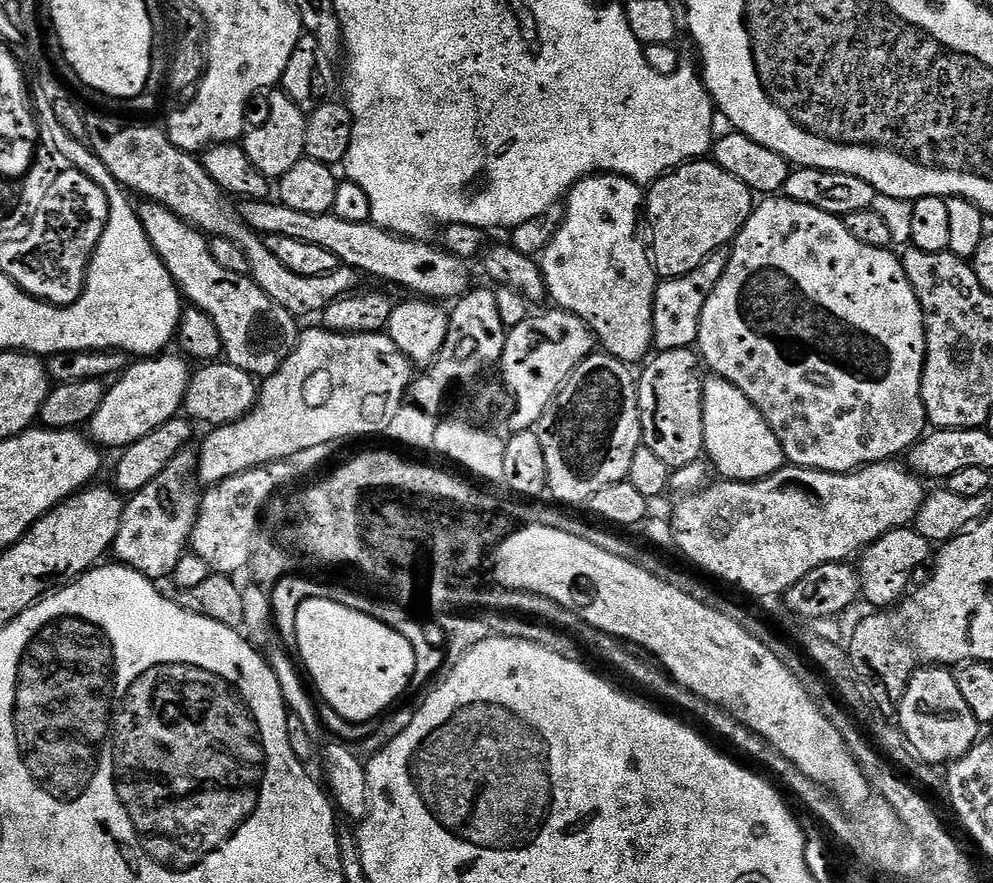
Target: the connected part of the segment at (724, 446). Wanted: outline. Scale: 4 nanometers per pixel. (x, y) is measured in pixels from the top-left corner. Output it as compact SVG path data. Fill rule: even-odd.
M715 374L705 379L702 390L702 422L704 423L704 451L707 459L712 459L712 464L721 473L721 477L730 480L764 480L773 476L785 467L784 451L766 418L730 382L726 382Z

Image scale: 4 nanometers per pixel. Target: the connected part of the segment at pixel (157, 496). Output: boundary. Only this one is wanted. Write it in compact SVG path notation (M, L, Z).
M195 451L180 452L174 462L170 462L170 466L166 466L166 470L162 470L154 482L150 482L150 486L142 486L142 490L135 492L124 505L111 551L114 556L116 552L115 559L119 563L134 569L150 581L160 582L163 576L164 579L172 577L174 566L178 566L178 562L182 562L189 551L192 527L200 513L201 493L196 492L198 484L194 479L197 464Z

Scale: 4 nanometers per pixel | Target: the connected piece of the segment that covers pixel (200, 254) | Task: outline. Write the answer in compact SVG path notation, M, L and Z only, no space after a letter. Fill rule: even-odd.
M144 202L139 205L140 221L146 230L146 238L154 246L158 258L171 274L176 287L180 289L181 297L191 307L200 308L210 318L214 318L214 326L218 326L218 334L224 347L223 359L229 364L238 366L238 370L246 370L254 378L267 378L274 375L282 366L284 359L292 353L298 339L297 317L291 316L282 306L278 306L264 291L253 282L251 276L230 274L230 270L222 270L222 265L214 258L209 237L192 224L187 224L178 214L174 214L166 206Z

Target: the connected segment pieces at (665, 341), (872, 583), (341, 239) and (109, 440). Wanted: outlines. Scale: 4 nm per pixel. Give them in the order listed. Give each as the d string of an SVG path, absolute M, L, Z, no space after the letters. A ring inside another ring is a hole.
M731 247L719 248L704 259L702 266L694 266L690 274L669 276L657 283L652 319L652 342L656 352L692 348L699 341L700 319L706 306L706 298L710 298L714 286L718 286L722 274L726 274L726 266L731 257Z
M915 527L895 528L882 534L882 538L869 544L859 557L861 560L860 564L858 563L858 571L863 599L865 601L868 599L873 604L871 606L873 609L891 609L891 604L895 605L909 591L908 575L918 571L924 563L927 565L933 556L934 545L932 541L922 538L922 534L918 534Z
M275 199L246 200L239 205L238 215L253 232L264 236L295 238L297 242L310 242L330 250L346 268L355 268L365 277L378 276L392 284L406 288L412 294L431 300L456 300L471 289L467 261L450 255L441 247L426 244L424 240L398 236L371 222L342 222L342 218L326 214L302 214Z
M157 354L151 358L140 358L129 363L115 381L117 384L113 388L111 385L105 391L102 406L98 406L98 414L94 414L94 418L86 425L87 435L93 444L104 450L107 448L123 450L138 442L138 438L146 438L150 430L158 430L158 426L181 415L190 364L179 354L168 355Z

